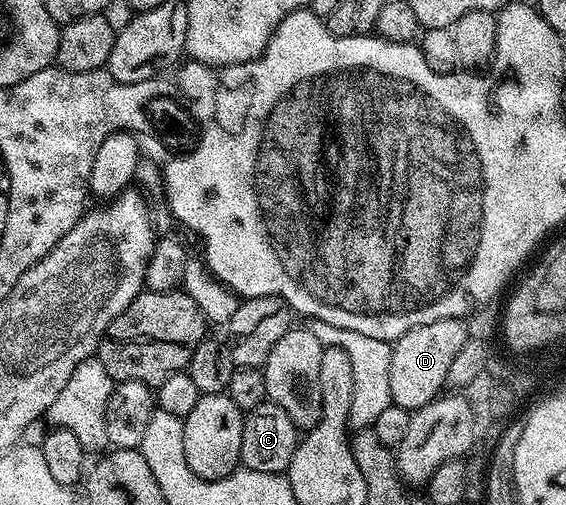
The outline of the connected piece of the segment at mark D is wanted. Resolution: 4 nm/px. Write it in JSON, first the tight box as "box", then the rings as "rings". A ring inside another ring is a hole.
{"box":[388,317,466,411],"rings":[[[461,317],[436,319],[432,323],[412,327],[393,342],[388,367],[388,387],[393,404],[413,411],[424,407],[443,392],[442,385],[445,386],[448,382],[452,359],[456,359],[460,347],[464,347],[466,342],[466,324]]]}

